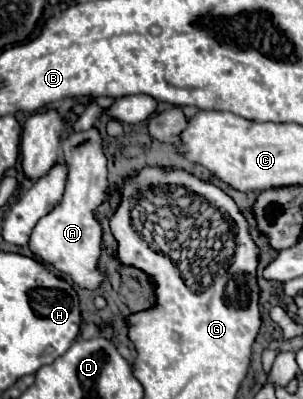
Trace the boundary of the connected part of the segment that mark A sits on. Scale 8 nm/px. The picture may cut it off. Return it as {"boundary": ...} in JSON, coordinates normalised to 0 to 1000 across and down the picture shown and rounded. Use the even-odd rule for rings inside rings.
{"boundary":[[[317,323],[271,333],[224,333],[205,348],[205,383],[224,414],[224,459],[211,499],[172,524],[152,559],[145,544],[106,579],[99,624],[106,634],[172,664],[198,694],[251,719],[323,724],[343,689],[323,674],[330,619],[337,619],[337,569],[310,544],[310,524],[350,499],[350,393],[330,363],[330,333]]]}

